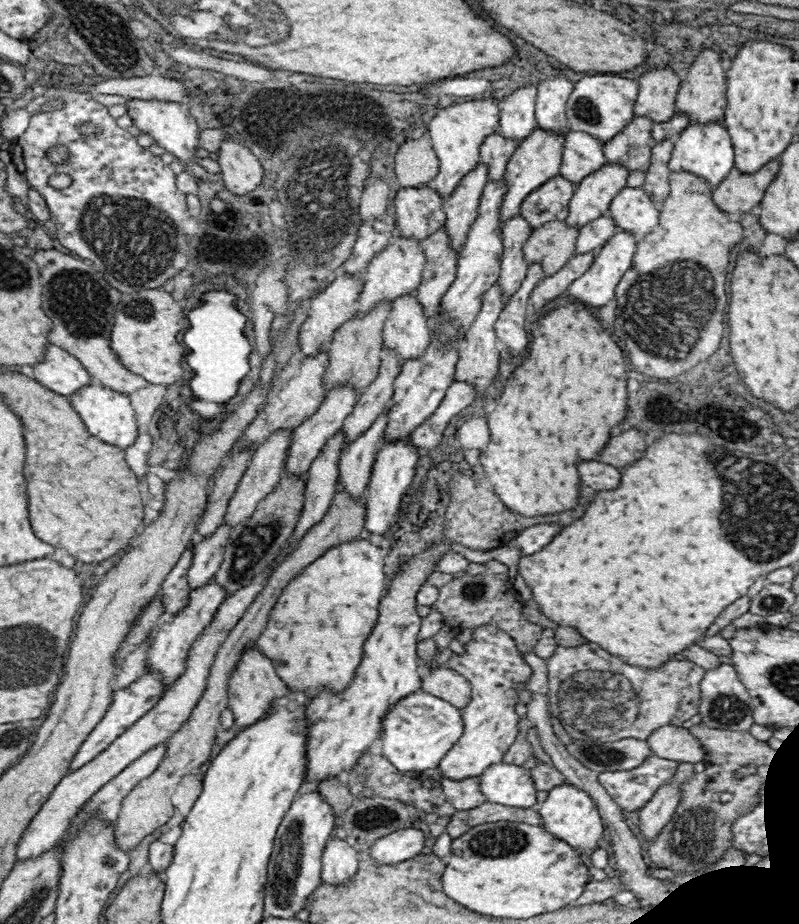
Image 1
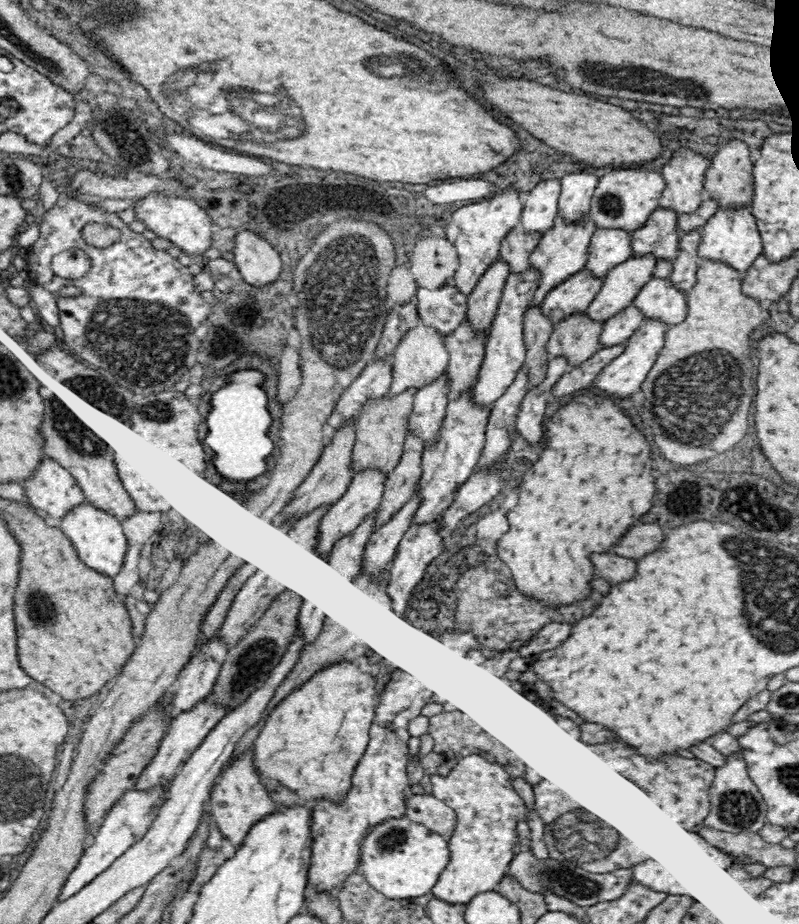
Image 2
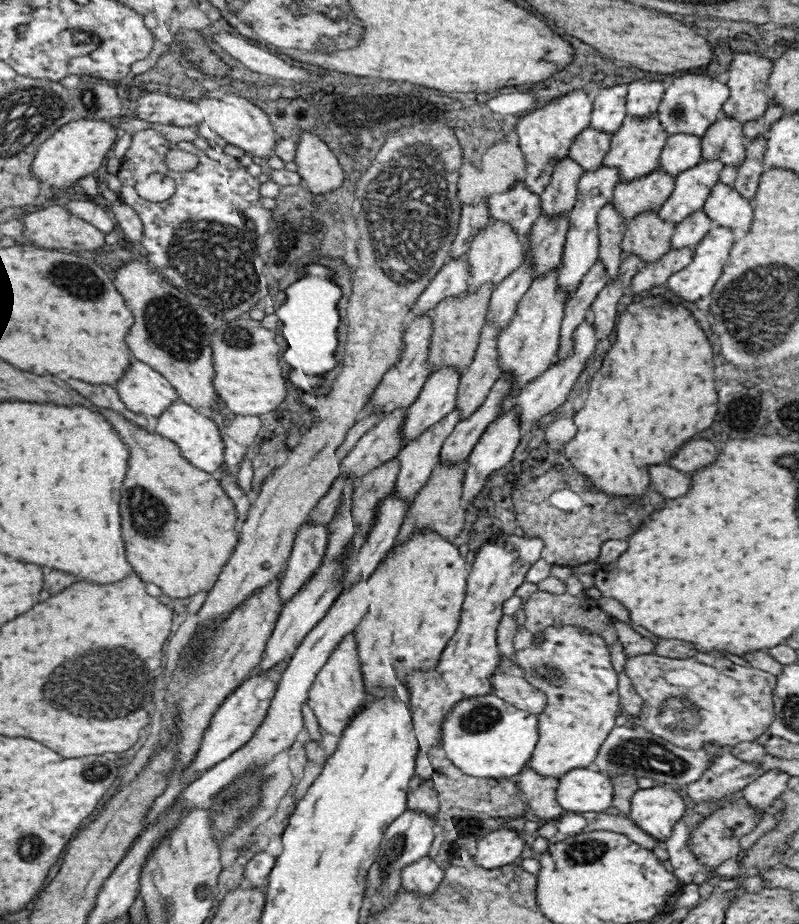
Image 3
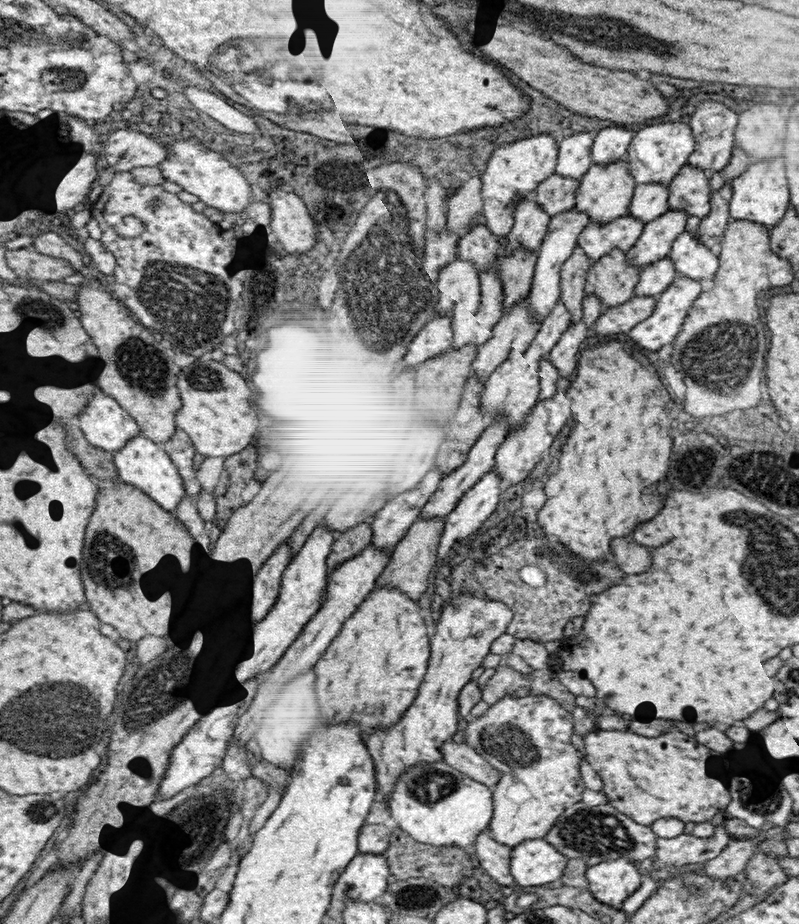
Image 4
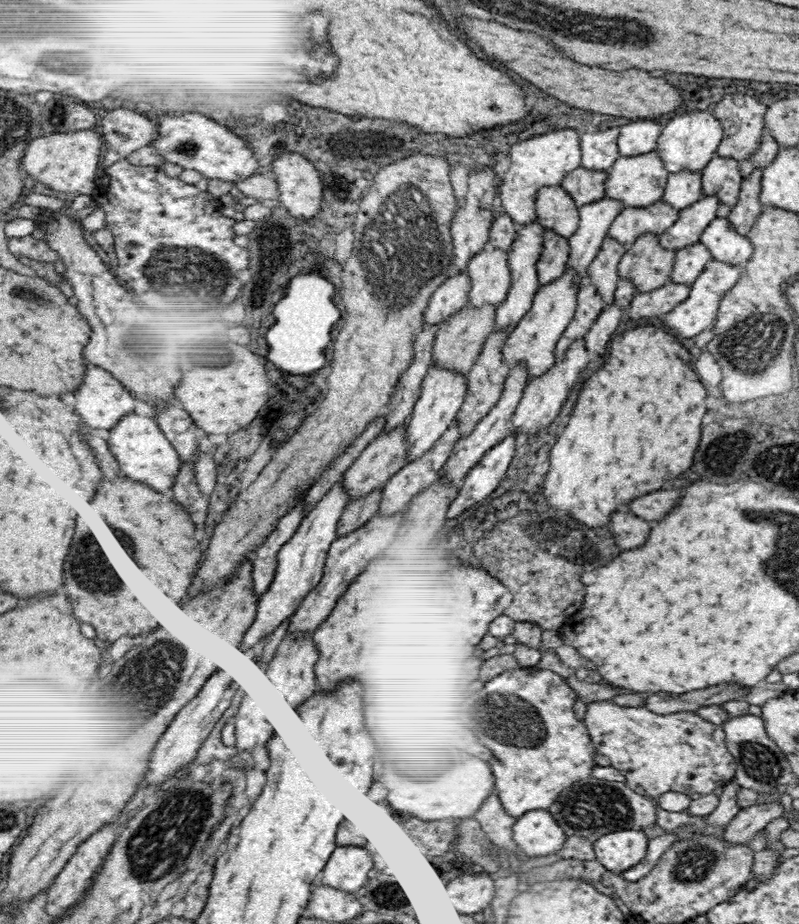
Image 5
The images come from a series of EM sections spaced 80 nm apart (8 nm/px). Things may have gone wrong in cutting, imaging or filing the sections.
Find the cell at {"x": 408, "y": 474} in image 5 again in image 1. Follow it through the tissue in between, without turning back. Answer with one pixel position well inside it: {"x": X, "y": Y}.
{"x": 321, "y": 480}

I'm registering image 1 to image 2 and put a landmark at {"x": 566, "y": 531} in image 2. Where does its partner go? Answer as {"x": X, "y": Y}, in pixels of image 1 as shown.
{"x": 544, "y": 434}

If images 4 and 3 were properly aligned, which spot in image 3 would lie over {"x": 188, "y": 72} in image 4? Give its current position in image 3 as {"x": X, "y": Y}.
{"x": 202, "y": 10}

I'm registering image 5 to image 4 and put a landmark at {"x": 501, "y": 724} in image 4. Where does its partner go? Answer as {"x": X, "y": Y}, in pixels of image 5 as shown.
{"x": 503, "y": 704}

